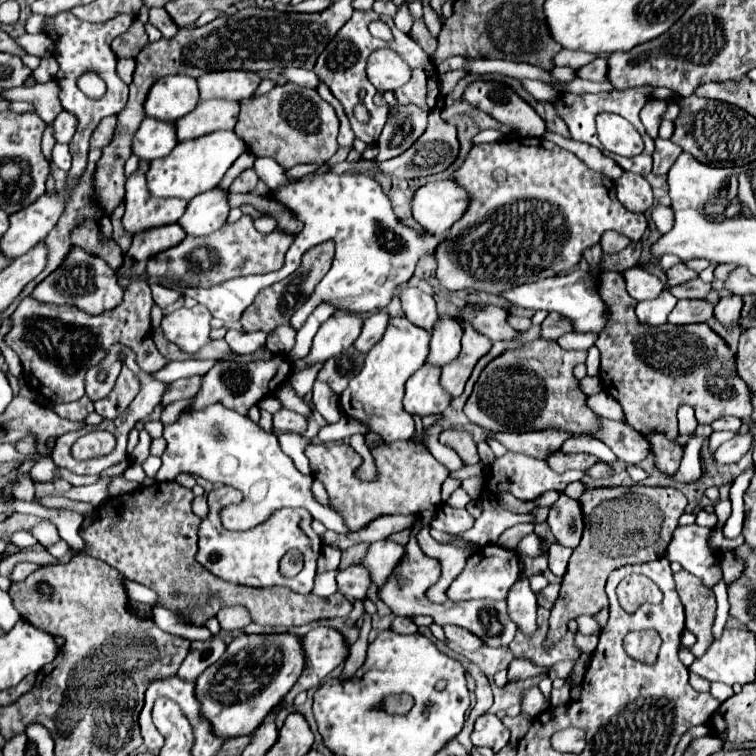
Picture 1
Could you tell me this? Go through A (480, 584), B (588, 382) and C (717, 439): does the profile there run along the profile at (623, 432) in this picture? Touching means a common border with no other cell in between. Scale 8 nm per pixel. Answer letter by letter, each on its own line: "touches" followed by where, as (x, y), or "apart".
A: apart
B: apart
C: apart

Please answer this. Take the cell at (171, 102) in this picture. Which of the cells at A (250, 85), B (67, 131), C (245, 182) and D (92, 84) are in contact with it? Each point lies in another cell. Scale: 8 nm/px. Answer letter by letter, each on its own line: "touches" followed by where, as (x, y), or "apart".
A: touches (198, 90)
B: apart
C: apart
D: apart

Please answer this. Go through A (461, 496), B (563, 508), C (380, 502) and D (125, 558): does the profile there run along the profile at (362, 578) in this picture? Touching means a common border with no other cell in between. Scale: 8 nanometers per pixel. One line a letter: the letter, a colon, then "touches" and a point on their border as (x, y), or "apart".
A: apart
B: apart
C: apart
D: touches (344, 595)

